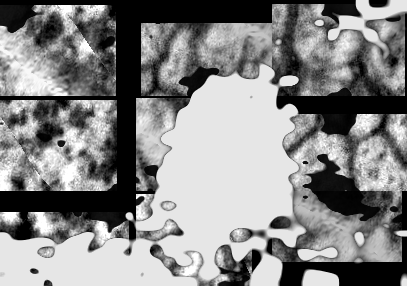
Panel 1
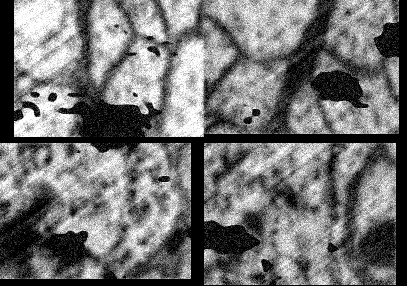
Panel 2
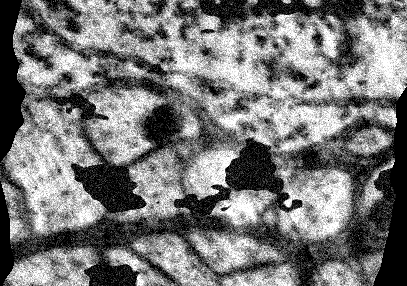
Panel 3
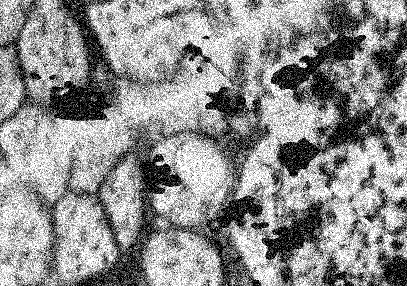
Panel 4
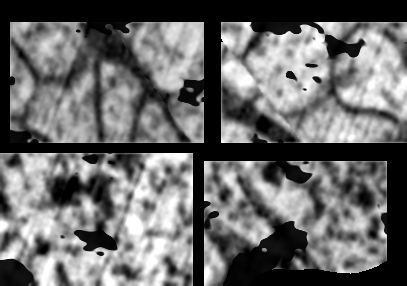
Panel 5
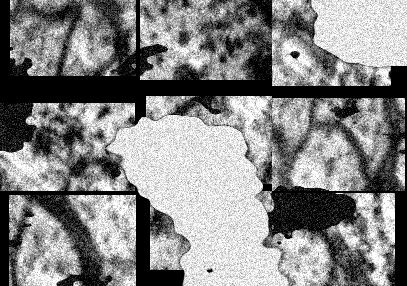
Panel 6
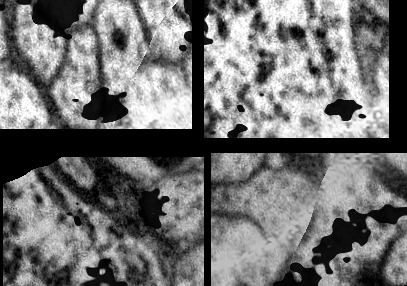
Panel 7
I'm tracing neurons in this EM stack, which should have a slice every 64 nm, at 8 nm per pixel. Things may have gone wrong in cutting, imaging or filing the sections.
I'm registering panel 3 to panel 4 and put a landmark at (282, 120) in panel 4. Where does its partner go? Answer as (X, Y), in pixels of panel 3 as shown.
(212, 60)

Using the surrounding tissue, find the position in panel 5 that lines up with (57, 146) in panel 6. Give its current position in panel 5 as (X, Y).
(321, 179)

